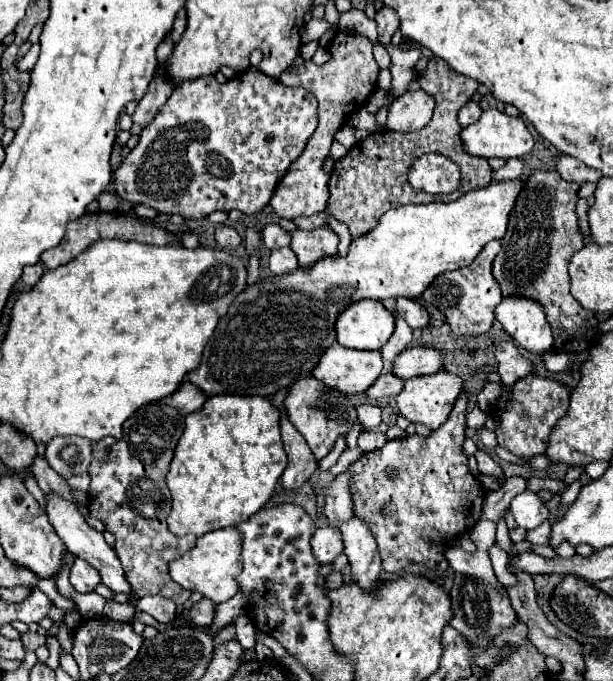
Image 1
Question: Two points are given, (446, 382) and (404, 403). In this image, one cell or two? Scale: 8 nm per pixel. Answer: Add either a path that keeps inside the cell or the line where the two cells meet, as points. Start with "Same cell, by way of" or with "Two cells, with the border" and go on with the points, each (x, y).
Same cell, by way of (404, 402)

